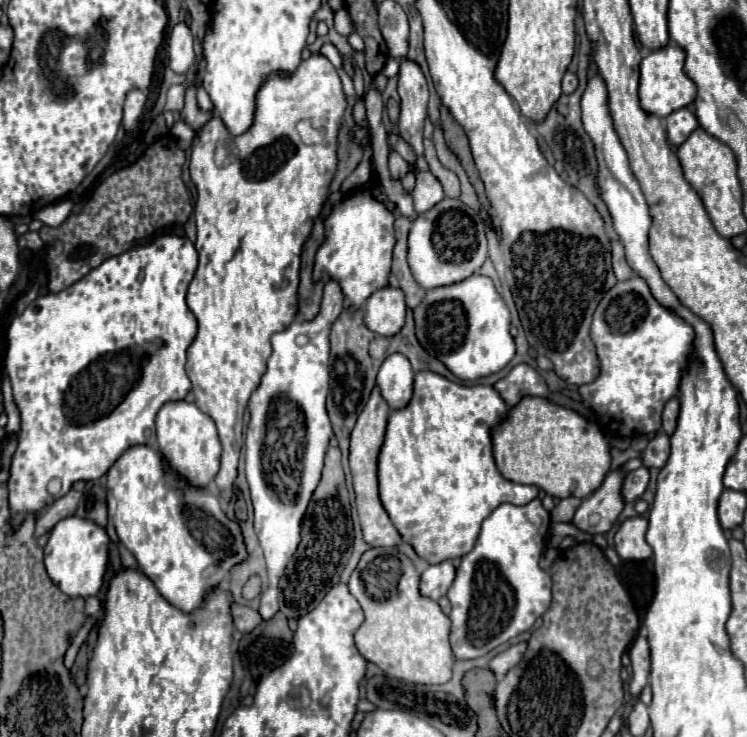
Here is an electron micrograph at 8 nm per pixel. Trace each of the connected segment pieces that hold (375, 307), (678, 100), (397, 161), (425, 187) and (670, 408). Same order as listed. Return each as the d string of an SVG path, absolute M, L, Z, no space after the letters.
M382 287L364 303L364 325L382 337L392 337L404 327L404 313L406 303L402 289Z
M666 45L662 49L652 51L648 57L642 59L638 97L640 97L640 107L646 113L652 113L652 115L658 115L658 117L668 117L672 111L682 109L682 107L690 105L694 101L696 85L682 71L684 59L686 59L686 55L678 45Z
M396 151L390 153L390 173L392 173L392 177L404 177L404 173L412 171L412 169L414 167L408 161L404 161Z
M426 171L424 177L416 177L416 189L412 191L412 197L416 213L424 213L444 197L444 191L438 179L430 171Z
M672 397L672 399L666 403L664 413L662 413L662 429L664 429L664 433L668 433L668 435L674 433L676 421L678 421L678 411L680 411L678 397Z

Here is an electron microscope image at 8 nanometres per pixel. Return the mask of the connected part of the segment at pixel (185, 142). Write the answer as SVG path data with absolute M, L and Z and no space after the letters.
M176 119L176 123L172 125L170 133L174 135L174 139L176 139L176 143L178 143L180 149L188 149L192 145L194 135L196 135L194 129L186 121L182 121L182 119Z

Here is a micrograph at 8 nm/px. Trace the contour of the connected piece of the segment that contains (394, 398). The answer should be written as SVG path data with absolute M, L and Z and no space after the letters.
M392 353L384 359L376 383L390 409L402 409L412 397L412 381L414 371L408 357L402 353Z

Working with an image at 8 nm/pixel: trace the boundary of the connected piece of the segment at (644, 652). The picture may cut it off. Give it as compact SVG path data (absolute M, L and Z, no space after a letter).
M644 635L636 637L628 655L632 661L630 693L632 693L632 697L638 697L640 691L644 689L644 685L648 683L648 675L650 675L650 649L648 649L648 641Z

